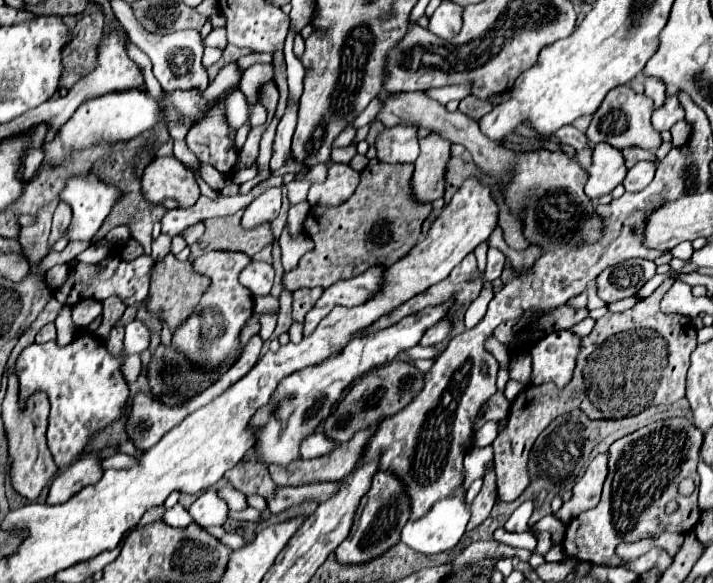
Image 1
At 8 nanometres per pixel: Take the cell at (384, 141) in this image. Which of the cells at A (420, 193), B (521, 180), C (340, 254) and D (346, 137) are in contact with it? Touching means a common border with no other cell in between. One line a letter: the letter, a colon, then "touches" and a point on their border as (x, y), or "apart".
A: touches (419, 150)
B: touches (403, 124)
C: touches (396, 162)
D: apart

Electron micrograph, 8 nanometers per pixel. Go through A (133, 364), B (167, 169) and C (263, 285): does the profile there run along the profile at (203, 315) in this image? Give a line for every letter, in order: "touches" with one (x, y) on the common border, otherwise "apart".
A: apart
B: apart
C: touches (242, 283)

